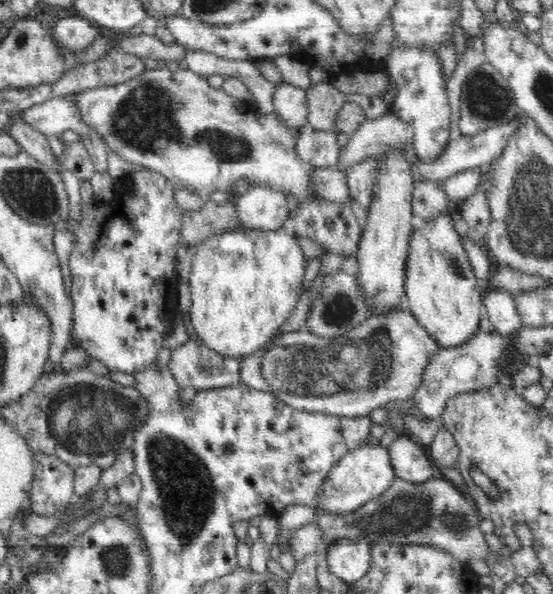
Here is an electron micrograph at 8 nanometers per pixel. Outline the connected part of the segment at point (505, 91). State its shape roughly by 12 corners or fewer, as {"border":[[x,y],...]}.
{"border":[[487,62],[462,88],[461,135],[518,114],[509,81]]}

